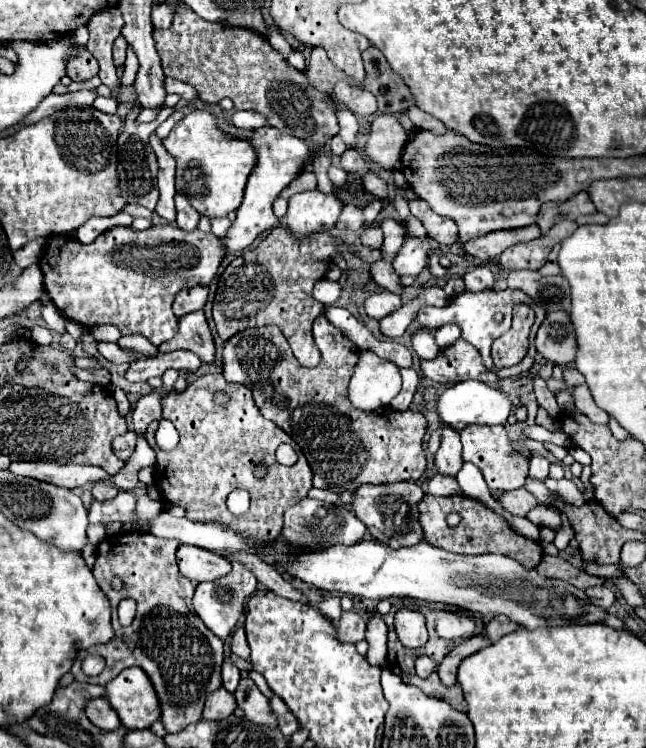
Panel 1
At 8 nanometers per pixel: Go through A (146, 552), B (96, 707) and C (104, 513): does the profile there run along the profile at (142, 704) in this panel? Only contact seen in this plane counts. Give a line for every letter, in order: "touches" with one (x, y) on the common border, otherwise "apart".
A: touches (149, 680)
B: touches (113, 709)
C: apart

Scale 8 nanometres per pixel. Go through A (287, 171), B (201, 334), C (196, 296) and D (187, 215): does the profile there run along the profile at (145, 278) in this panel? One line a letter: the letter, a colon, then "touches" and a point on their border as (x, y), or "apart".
A: touches (224, 245)
B: touches (174, 336)
C: touches (180, 290)
D: touches (184, 230)

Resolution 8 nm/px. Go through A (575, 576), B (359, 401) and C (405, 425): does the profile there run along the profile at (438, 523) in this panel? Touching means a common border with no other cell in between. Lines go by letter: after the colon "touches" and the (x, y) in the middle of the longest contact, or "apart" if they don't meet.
A: touches (539, 561)
B: apart
C: apart

